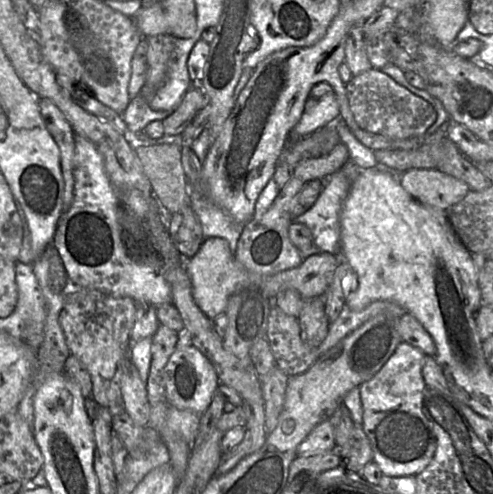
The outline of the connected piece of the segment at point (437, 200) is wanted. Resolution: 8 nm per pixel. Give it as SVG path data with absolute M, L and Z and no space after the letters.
M410 169L400 174L399 180L416 201L444 211L471 190L464 181L437 169Z

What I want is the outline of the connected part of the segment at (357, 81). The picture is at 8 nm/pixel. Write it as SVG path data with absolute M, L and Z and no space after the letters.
M372 67L352 76L345 83L345 90L350 110L359 127L365 131L392 139L424 137L436 120L436 111L428 101L412 93L380 69Z

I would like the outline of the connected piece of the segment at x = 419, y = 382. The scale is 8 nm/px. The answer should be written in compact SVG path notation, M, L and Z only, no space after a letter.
M401 341L380 370L359 386L362 429L370 441L373 461L389 477L416 476L428 466L436 451L436 438L423 413L424 356L420 349Z

